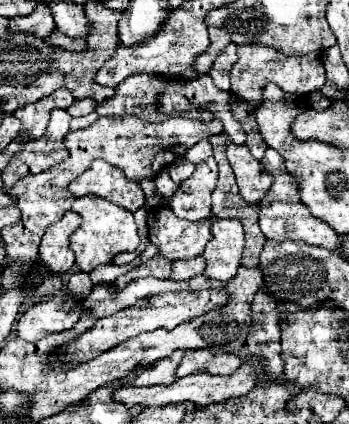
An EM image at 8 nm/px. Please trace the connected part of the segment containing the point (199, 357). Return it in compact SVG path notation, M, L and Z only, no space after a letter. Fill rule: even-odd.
M188 350L188 352L184 352L184 358L176 370L176 378L184 378L184 376L196 374L196 372L228 376L240 364L242 364L242 360L234 354L224 354L218 350Z

